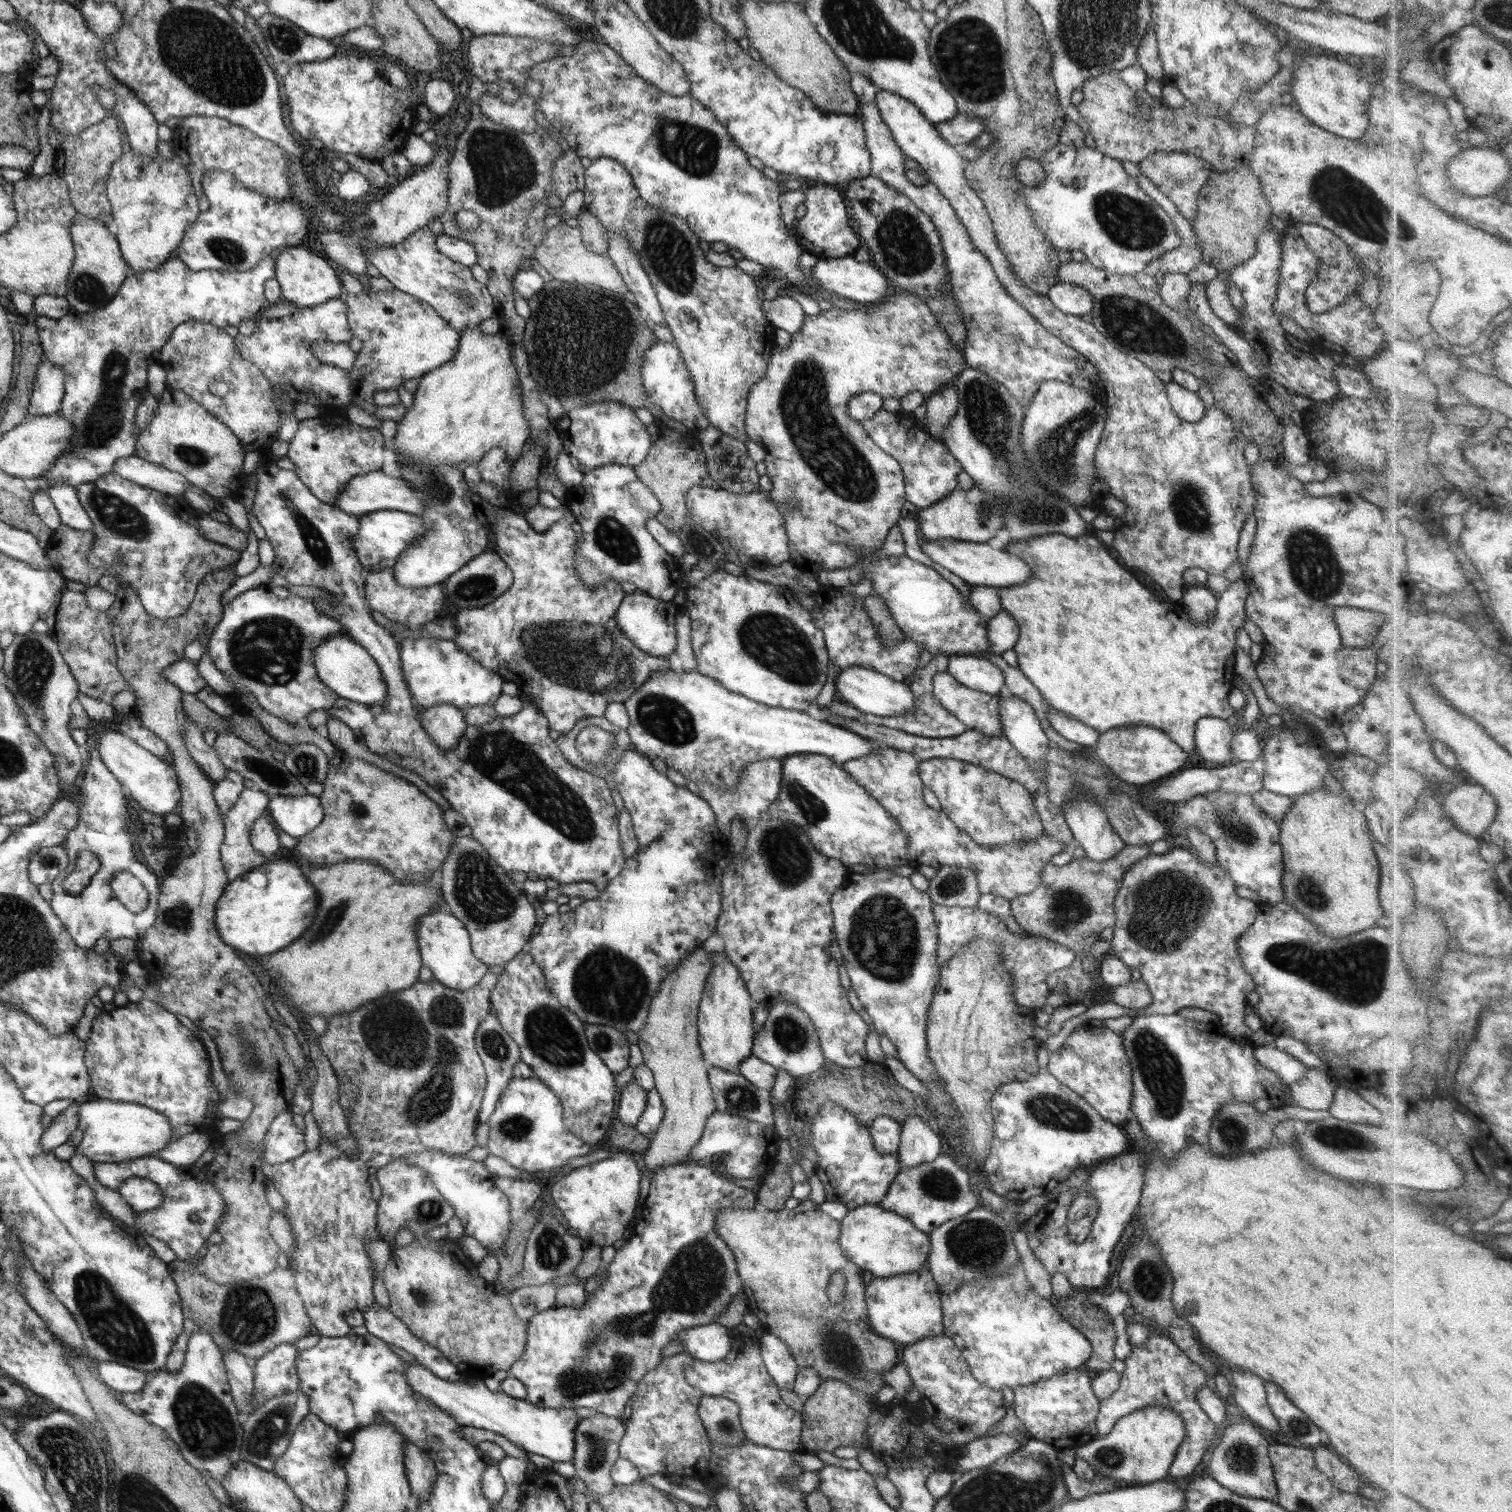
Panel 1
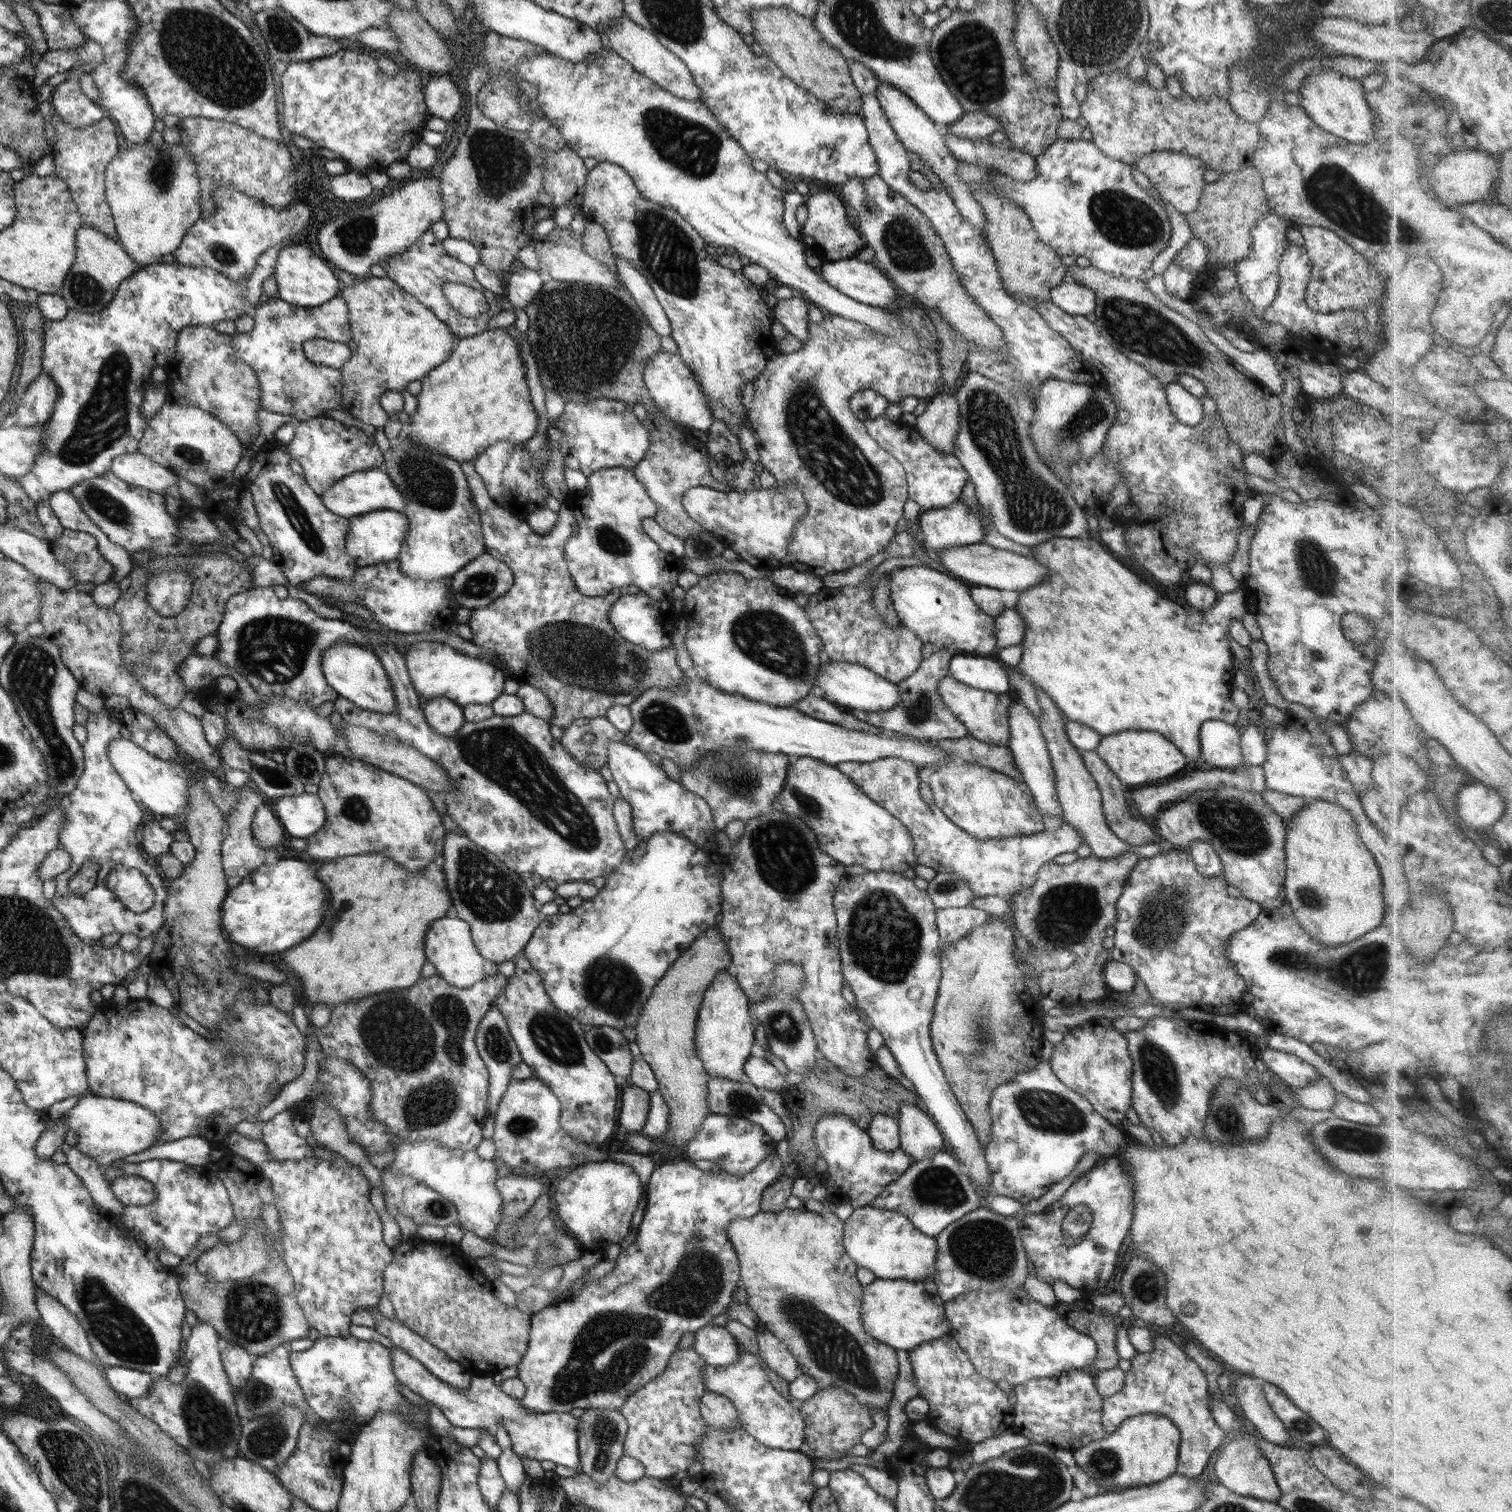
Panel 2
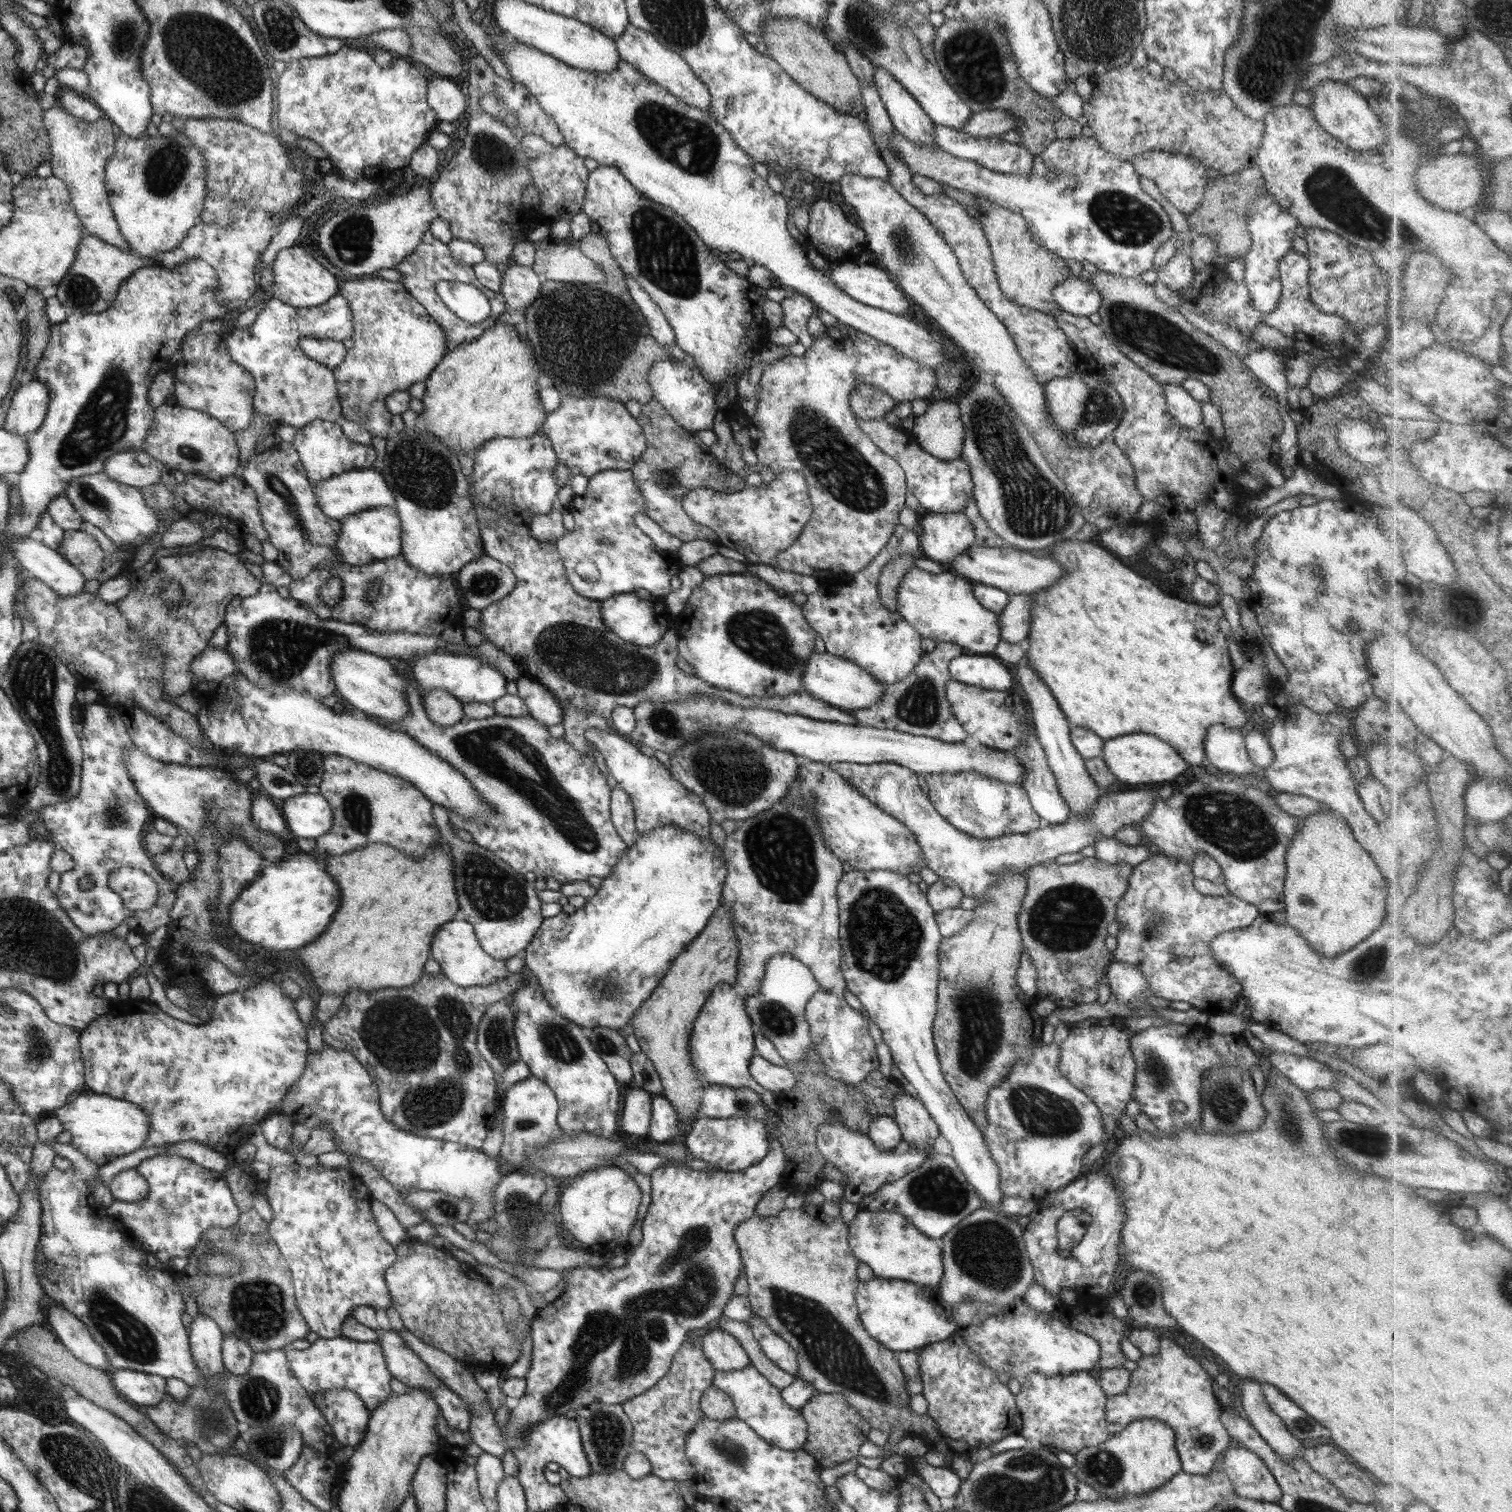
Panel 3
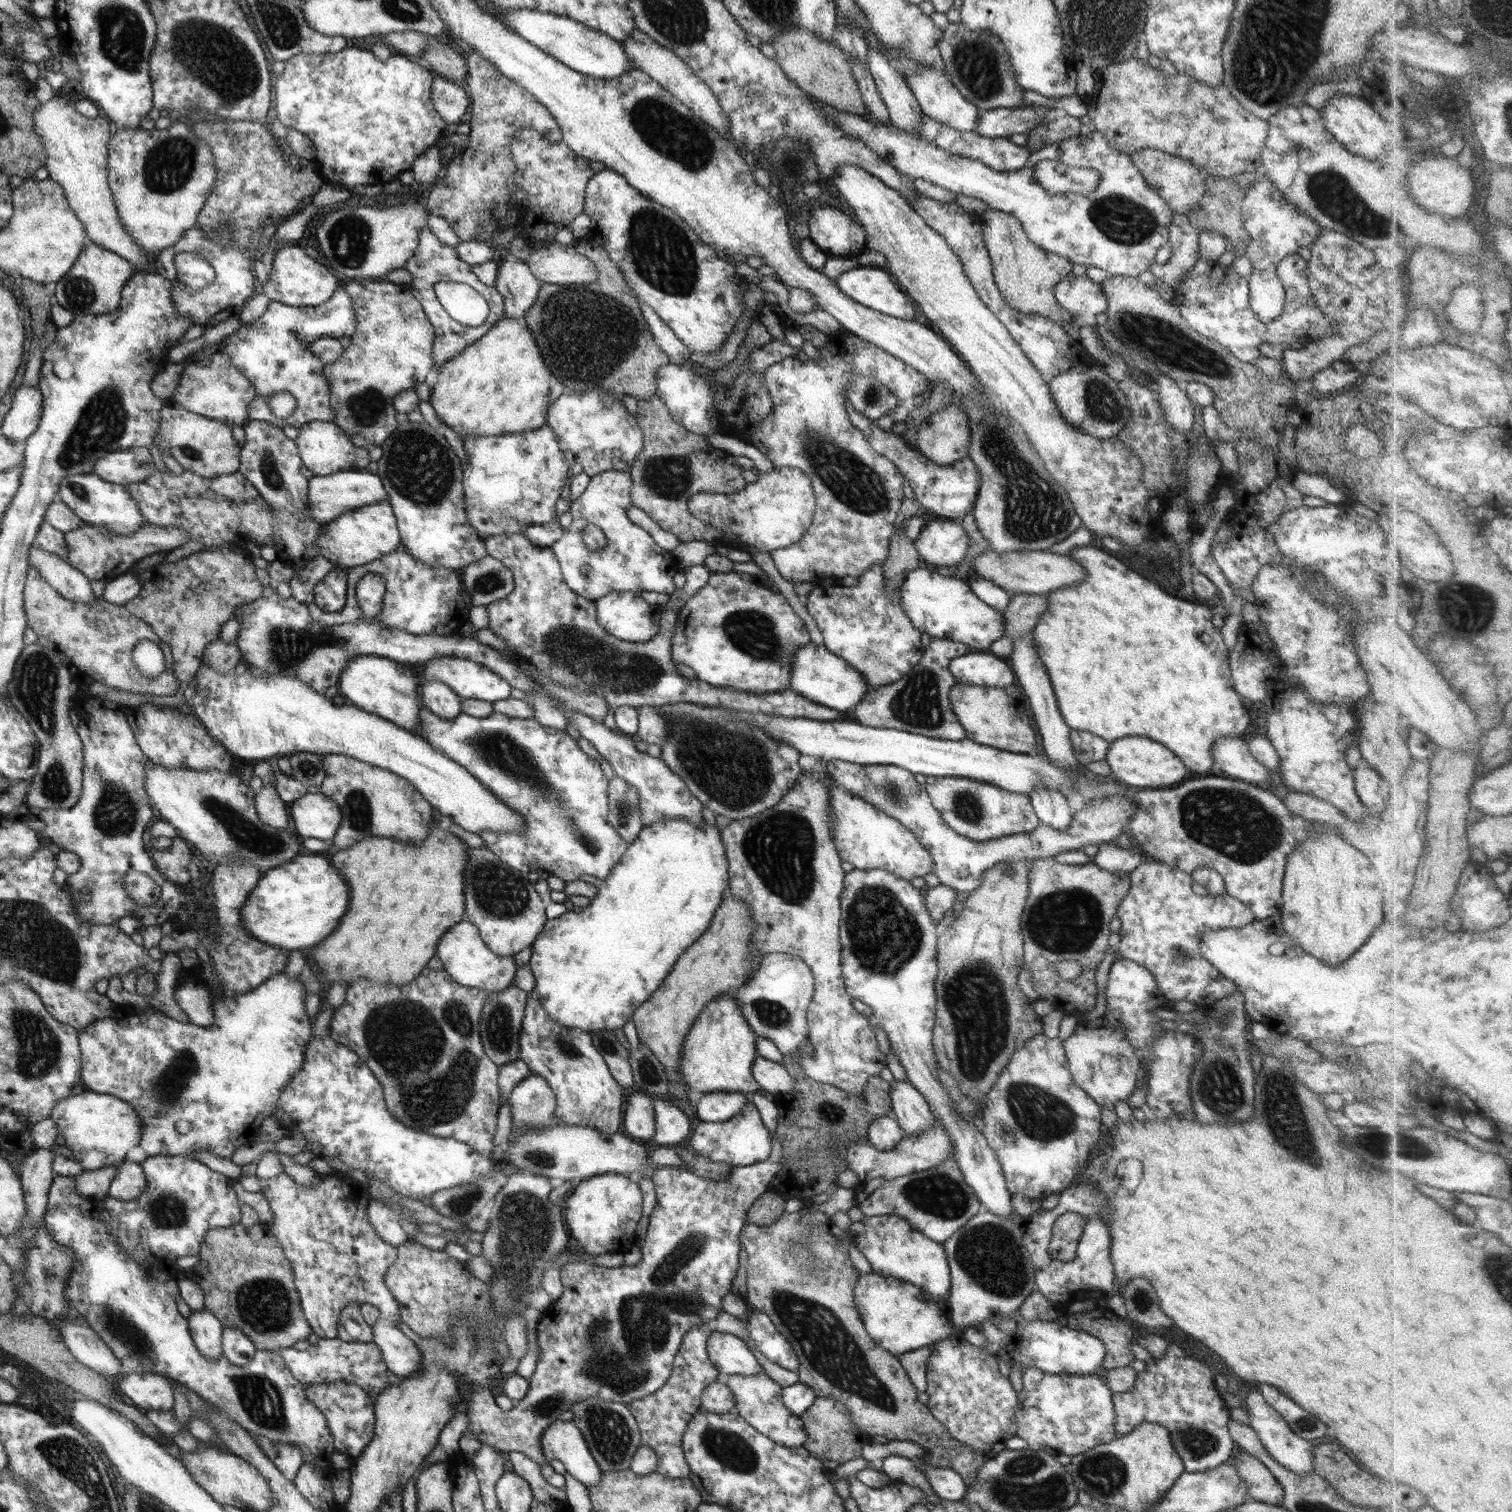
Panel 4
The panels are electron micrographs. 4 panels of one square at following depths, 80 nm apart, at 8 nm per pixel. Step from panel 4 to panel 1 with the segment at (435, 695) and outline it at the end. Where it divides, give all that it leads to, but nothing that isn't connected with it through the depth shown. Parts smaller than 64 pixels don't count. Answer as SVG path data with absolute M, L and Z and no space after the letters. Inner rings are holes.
M448 703L437 704L432 708L424 709L420 712L420 719L425 731L432 736L432 739L437 743L437 747L441 750L450 750L456 746L462 736L465 735L466 727L469 726L469 723L465 720L465 713Z

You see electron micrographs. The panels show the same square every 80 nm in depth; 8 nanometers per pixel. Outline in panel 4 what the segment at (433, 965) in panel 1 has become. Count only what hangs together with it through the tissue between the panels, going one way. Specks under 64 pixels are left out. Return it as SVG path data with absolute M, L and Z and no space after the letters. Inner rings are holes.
M469 921L458 922L442 936L441 942L437 944L436 957L442 961L443 970L458 981L458 984L470 988L486 989L491 994L510 987L518 969L515 964L515 956L500 957L492 952L482 941L480 930Z

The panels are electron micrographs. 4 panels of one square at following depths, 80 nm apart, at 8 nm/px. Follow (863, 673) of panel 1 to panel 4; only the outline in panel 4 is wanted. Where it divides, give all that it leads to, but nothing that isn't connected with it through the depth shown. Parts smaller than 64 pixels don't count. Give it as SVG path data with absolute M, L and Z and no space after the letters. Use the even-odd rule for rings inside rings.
M809 641L793 654L793 672L791 672L791 685L788 687L800 696L812 702L836 710L847 711L860 704L870 693L870 686L864 675L850 666L841 656L836 656L824 645L816 645Z

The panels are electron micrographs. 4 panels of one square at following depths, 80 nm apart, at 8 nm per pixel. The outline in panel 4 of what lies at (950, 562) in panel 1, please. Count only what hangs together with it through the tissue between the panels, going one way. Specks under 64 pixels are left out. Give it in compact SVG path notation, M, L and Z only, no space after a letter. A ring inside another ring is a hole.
M987 551L980 556L974 556L971 570L976 574L975 578L985 578L1012 595L1022 593L1046 595L1056 588L1076 584L1078 580L1082 580L1082 570L1085 572L1076 560L1049 551L1008 552L1002 556Z

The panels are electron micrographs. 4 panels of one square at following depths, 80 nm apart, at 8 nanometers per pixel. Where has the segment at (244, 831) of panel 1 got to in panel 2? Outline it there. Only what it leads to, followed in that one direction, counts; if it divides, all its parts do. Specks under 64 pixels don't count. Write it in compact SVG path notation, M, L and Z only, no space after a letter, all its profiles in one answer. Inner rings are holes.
M248 787L241 788L237 806L233 808L231 815L226 817L229 828L227 829L225 842L222 843L222 864L224 865L226 876L229 876L231 889L233 889L233 886L240 884L242 879L252 876L252 872L256 871L258 867L270 861L269 851L257 844L252 831L255 812L259 810L259 806L263 806L266 802L266 796L257 789L253 790Z

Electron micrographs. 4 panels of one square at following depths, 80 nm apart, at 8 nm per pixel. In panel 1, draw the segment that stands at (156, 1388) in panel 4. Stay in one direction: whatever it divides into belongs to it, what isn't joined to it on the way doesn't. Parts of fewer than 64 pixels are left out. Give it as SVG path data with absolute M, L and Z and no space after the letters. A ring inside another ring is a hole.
M99 1361L96 1367L102 1382L109 1388L114 1388L119 1394L140 1392L148 1382L148 1374L141 1369L130 1368L129 1365L114 1361Z

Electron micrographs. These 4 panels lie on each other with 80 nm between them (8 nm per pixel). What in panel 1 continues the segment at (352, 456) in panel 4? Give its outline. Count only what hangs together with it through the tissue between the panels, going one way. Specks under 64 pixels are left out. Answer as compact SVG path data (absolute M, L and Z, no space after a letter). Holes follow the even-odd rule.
M327 415L298 422L298 431L289 442L287 457L294 463L297 476L305 482L318 500L326 504L332 505L354 478L381 470L384 466L384 438L378 429L356 426L356 424L340 427L339 424L333 424Z

